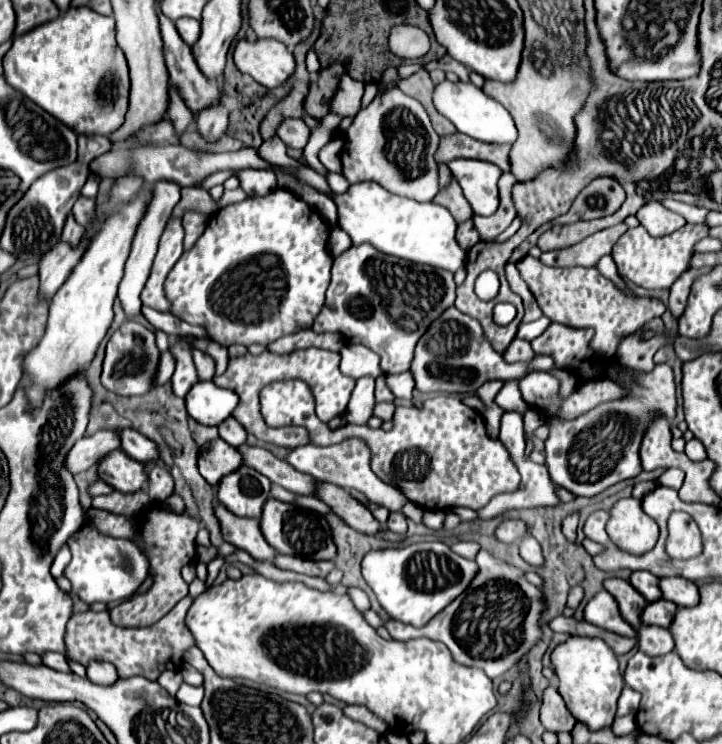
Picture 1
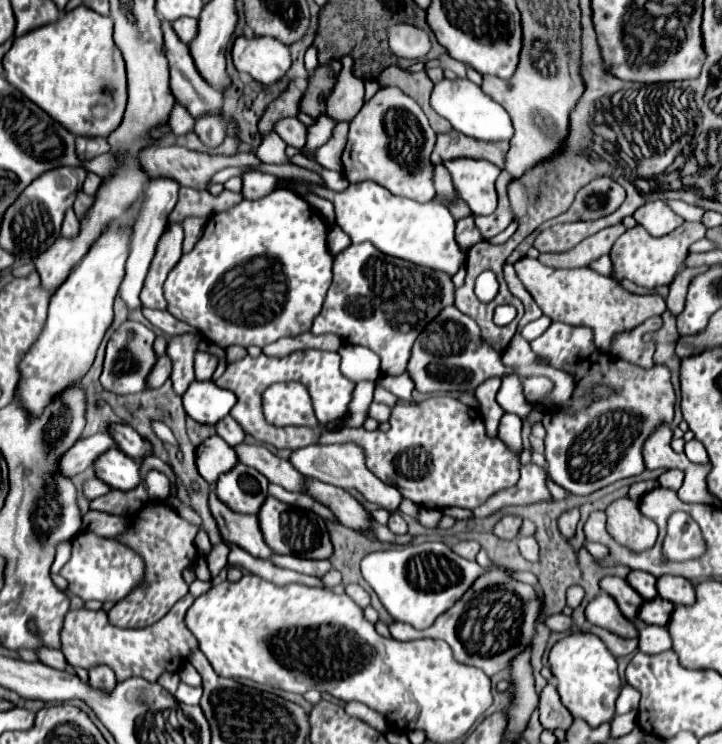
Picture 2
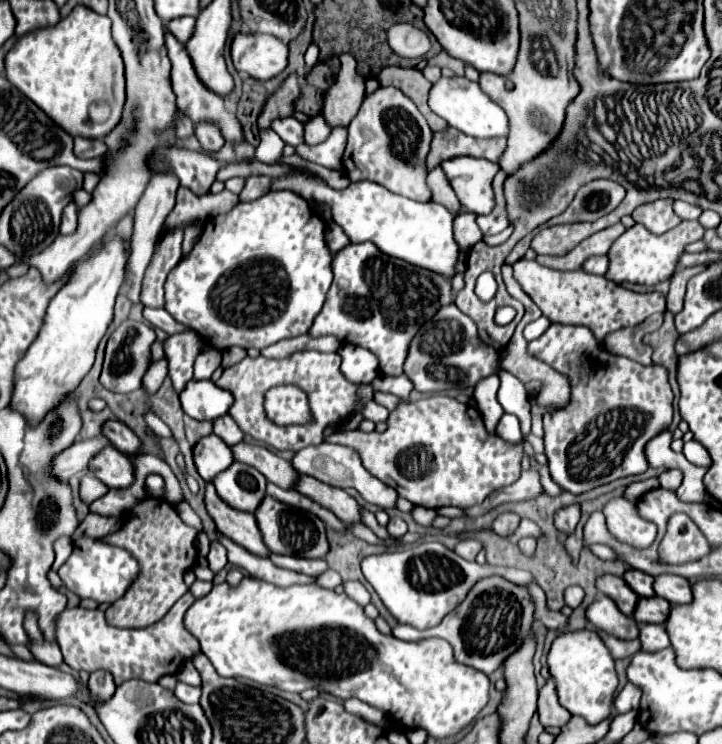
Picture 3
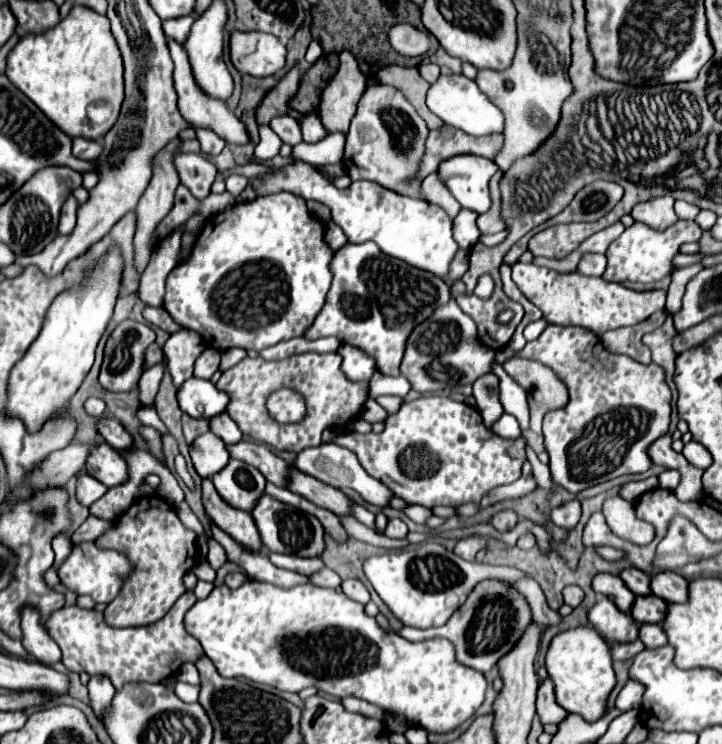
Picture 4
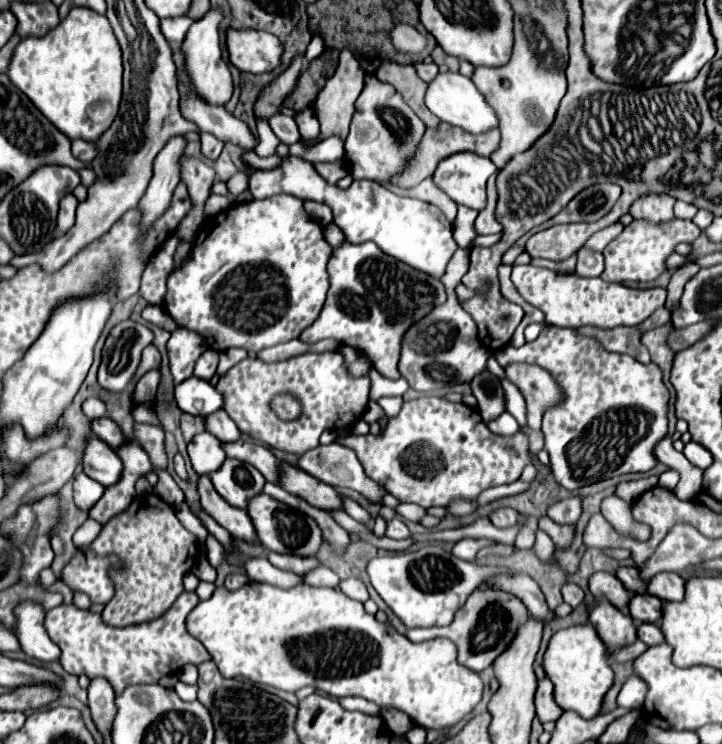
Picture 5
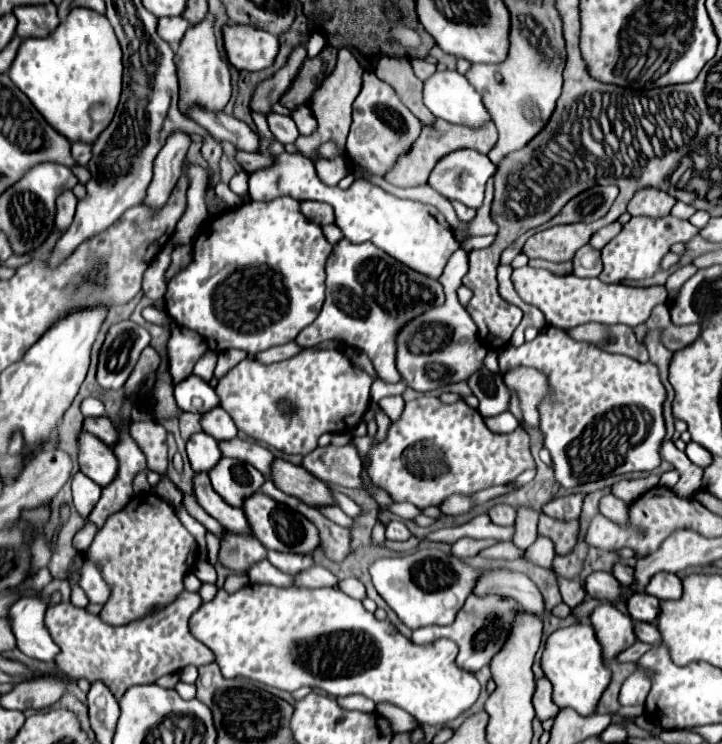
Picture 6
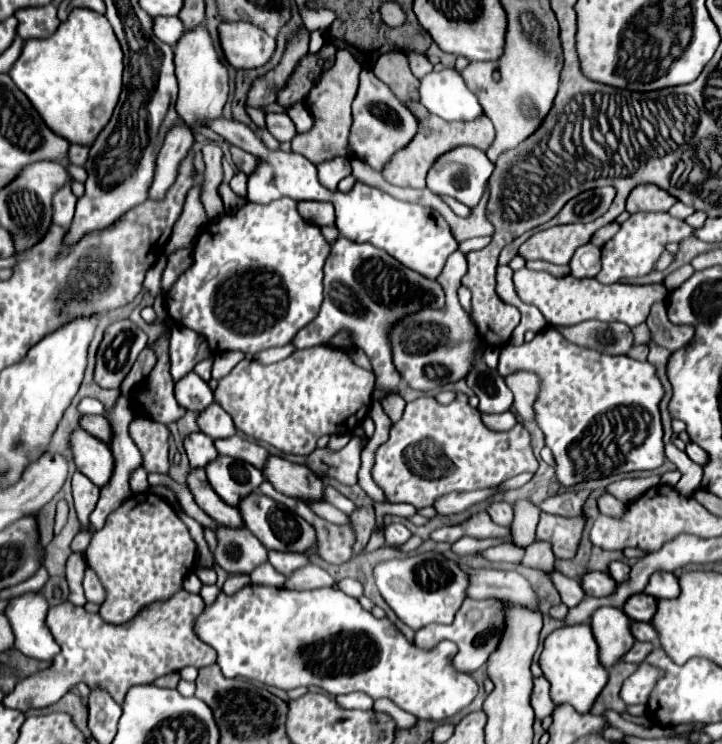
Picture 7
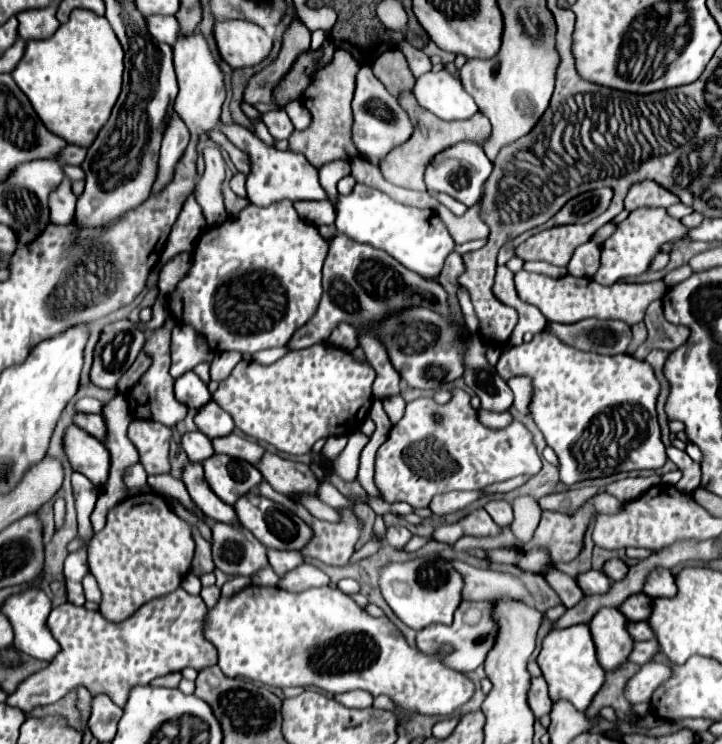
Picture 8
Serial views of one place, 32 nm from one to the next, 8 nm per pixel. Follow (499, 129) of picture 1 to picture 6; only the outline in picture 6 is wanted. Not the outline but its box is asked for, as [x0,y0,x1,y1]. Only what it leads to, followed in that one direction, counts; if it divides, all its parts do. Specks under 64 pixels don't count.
[424,70,492,128]

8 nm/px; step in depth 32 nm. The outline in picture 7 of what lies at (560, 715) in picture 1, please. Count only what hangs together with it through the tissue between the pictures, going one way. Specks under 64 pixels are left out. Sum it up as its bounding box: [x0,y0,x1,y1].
[532,678,556,720]

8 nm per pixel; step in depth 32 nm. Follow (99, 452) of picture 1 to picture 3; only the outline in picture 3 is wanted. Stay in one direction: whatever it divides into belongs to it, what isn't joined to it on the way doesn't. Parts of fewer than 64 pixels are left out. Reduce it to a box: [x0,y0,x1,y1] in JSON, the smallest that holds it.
[50,434,110,480]

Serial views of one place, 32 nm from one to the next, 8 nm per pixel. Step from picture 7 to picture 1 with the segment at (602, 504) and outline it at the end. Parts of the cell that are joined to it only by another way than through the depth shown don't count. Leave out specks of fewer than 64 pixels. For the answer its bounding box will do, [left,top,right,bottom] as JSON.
[606,498,658,556]

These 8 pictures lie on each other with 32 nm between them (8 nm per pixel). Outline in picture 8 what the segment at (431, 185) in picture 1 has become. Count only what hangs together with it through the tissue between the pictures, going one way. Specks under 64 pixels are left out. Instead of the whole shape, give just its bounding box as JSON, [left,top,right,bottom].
[352,66,414,166]

